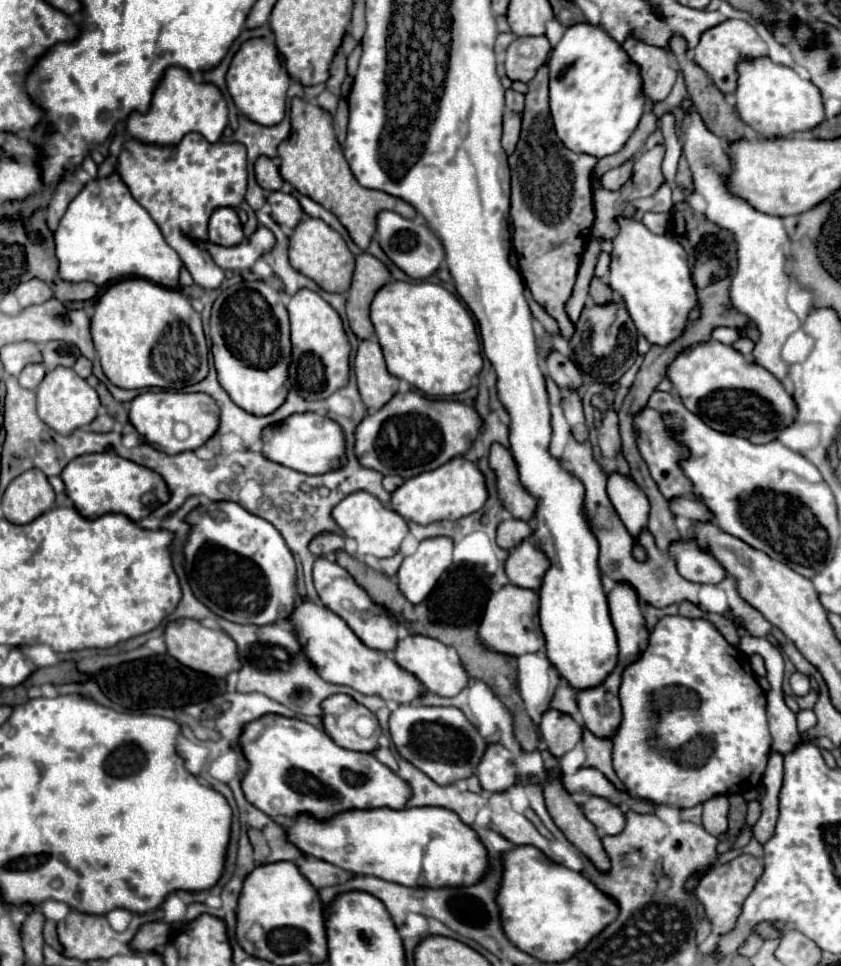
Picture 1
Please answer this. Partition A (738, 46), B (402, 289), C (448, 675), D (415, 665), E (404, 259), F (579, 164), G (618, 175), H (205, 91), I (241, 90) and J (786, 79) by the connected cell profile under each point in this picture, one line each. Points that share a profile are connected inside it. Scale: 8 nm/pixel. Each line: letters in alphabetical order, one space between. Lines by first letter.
A
B
C D
E
F
G
H
I
J

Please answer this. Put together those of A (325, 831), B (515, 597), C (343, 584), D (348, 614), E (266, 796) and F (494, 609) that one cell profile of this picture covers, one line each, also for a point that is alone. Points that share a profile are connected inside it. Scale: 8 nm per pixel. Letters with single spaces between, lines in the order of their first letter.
A
B F
C D
E

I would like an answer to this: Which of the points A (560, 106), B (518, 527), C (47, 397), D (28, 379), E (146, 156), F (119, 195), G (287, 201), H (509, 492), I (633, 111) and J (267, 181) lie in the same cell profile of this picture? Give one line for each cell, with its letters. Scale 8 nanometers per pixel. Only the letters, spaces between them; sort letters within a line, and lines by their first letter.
A I
B
C
D
E
F
G
H
J

